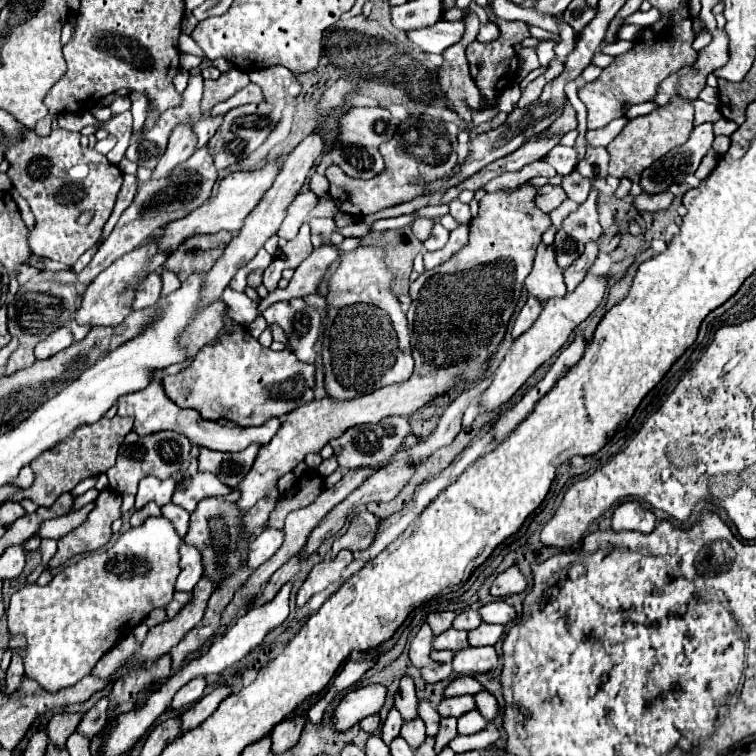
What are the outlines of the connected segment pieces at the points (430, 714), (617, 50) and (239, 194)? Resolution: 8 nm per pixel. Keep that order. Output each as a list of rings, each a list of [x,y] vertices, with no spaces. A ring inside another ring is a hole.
[[[420,701],[420,705],[418,705],[418,713],[420,713],[420,719],[426,723],[426,733],[430,735],[430,737],[436,737],[436,733],[438,733],[438,729],[440,729],[440,713],[436,711],[436,707],[432,705],[432,703],[428,703],[428,701]]]
[[[616,41],[614,45],[602,45],[602,49],[600,49],[600,51],[616,57],[616,55],[622,55],[624,51],[626,51],[626,53],[628,53],[628,51],[632,51],[632,49],[634,49],[634,45],[636,45],[636,43],[630,43],[630,41]]]
[[[278,157],[278,159],[266,161],[264,167],[256,169],[256,171],[236,171],[236,173],[230,173],[228,177],[224,177],[220,181],[216,197],[212,197],[210,201],[206,201],[204,205],[200,205],[198,209],[194,209],[186,217],[176,219],[176,221],[172,221],[164,227],[162,237],[158,237],[160,251],[172,253],[186,237],[192,237],[192,235],[198,235],[198,233],[218,233],[222,229],[226,229],[230,233],[240,231],[244,219],[254,211],[254,207],[260,203],[262,195],[272,187],[272,183],[278,177],[282,165],[284,165],[284,157]]]

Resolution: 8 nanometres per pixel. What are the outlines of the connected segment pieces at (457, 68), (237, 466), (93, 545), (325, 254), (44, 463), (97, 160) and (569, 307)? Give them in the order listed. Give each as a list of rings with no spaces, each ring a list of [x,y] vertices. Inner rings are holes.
[[[472,13],[466,19],[466,33],[464,33],[462,41],[458,41],[456,45],[452,45],[448,51],[442,53],[444,63],[440,65],[440,75],[438,75],[444,95],[450,101],[464,99],[472,109],[478,109],[482,105],[482,97],[470,77],[470,69],[468,69],[468,61],[466,61],[464,51],[476,39],[478,25],[480,25],[478,17]]]
[[[250,445],[240,453],[220,453],[220,451],[202,447],[198,455],[198,467],[202,473],[204,471],[216,473],[224,485],[236,487],[244,479],[244,475],[250,471],[256,459],[256,453],[258,453],[258,445]]]
[[[104,489],[98,495],[96,507],[88,515],[88,519],[80,527],[58,539],[58,551],[50,559],[48,567],[58,567],[68,559],[72,559],[74,555],[104,547],[112,539],[112,521],[120,517],[120,505],[122,495]]]
[[[326,245],[312,251],[312,255],[294,271],[294,277],[290,279],[290,285],[286,289],[276,289],[269,293],[258,307],[259,315],[272,303],[281,300],[292,299],[292,297],[306,297],[316,291],[318,281],[324,277],[326,267],[336,259],[336,251],[328,249]]]
[[[116,415],[114,419],[102,417],[94,425],[80,427],[70,439],[44,451],[36,461],[32,461],[32,471],[34,471],[32,487],[28,487],[24,493],[14,495],[12,499],[20,501],[20,499],[28,497],[42,507],[50,507],[58,495],[72,491],[80,481],[106,473],[114,465],[124,437],[132,431],[132,423],[134,423],[132,417],[118,417]]]
[[[60,127],[52,129],[46,137],[32,129],[22,131],[22,137],[6,147],[4,157],[10,163],[8,179],[12,181],[12,187],[26,199],[36,219],[28,233],[32,253],[72,267],[78,257],[98,241],[102,227],[114,209],[122,185],[122,171],[116,165],[110,165],[104,155],[90,147],[82,147],[80,133]],[[84,211],[94,213],[88,225],[78,223],[78,217]]]
[[[586,275],[584,281],[572,291],[568,293],[566,297],[562,299],[550,299],[544,303],[544,309],[540,313],[540,317],[536,319],[536,323],[524,333],[520,335],[512,347],[508,349],[504,361],[500,363],[500,367],[496,369],[496,375],[494,375],[494,381],[492,385],[480,395],[480,409],[482,413],[488,413],[488,411],[494,411],[498,409],[500,405],[504,405],[524,383],[526,379],[542,365],[546,363],[550,357],[554,357],[560,347],[564,347],[564,343],[568,341],[570,333],[584,321],[588,319],[588,315],[598,307],[598,303],[602,301],[604,297],[604,291],[606,291],[606,279],[602,277],[594,277],[594,275]]]

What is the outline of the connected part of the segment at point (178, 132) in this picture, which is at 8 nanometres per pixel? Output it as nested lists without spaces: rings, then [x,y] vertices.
[[[180,125],[172,131],[170,141],[168,141],[168,149],[162,155],[162,159],[158,161],[156,169],[152,171],[152,181],[156,181],[156,177],[168,177],[168,173],[180,165],[182,161],[186,161],[192,153],[196,151],[196,135],[192,133],[192,127],[188,125]]]

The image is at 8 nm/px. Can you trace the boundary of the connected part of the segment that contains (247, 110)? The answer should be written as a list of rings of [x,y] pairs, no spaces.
[[[268,67],[268,69],[252,71],[250,81],[262,87],[264,101],[260,101],[256,105],[252,103],[252,105],[236,107],[224,115],[224,121],[222,121],[220,129],[216,131],[216,137],[212,137],[208,141],[210,153],[214,157],[214,165],[218,171],[222,171],[230,165],[238,165],[238,163],[234,163],[234,151],[254,153],[268,139],[268,135],[274,131],[278,121],[282,119],[282,109],[286,107],[286,99],[296,97],[300,93],[300,83],[292,75],[292,71],[288,71],[286,67]]]

